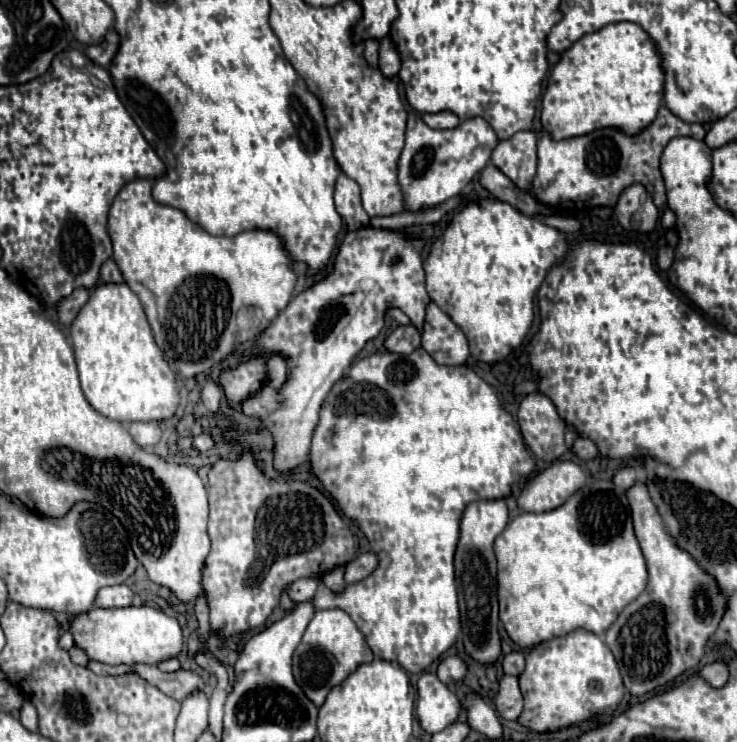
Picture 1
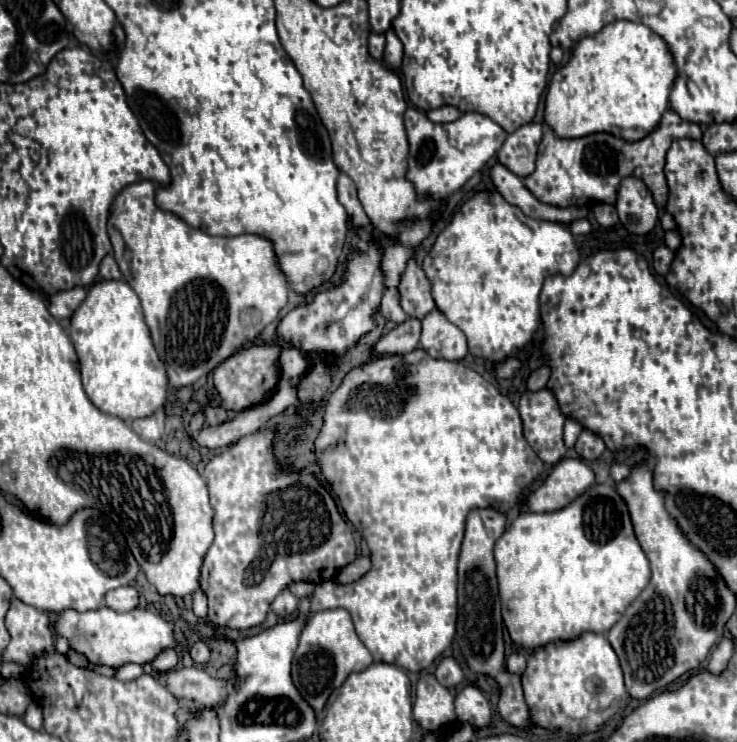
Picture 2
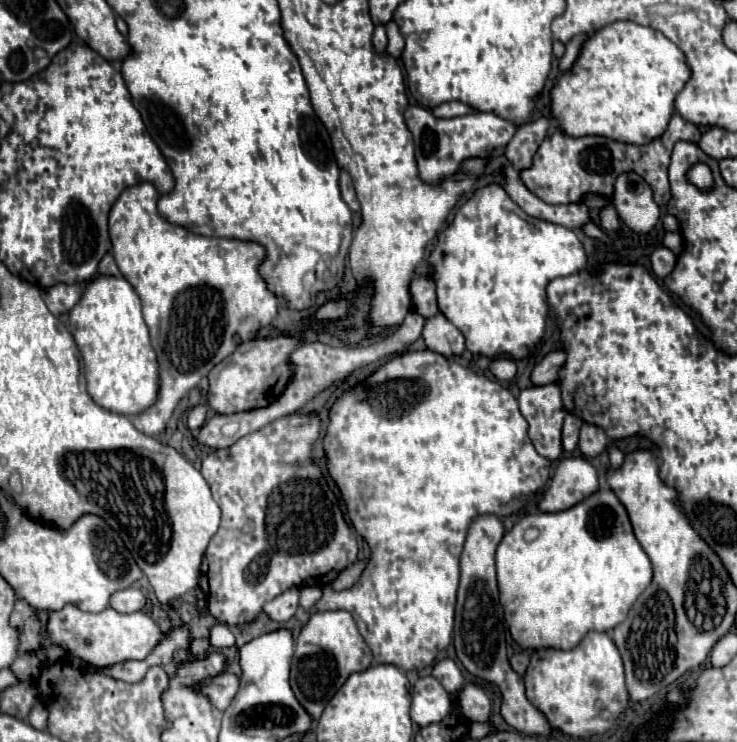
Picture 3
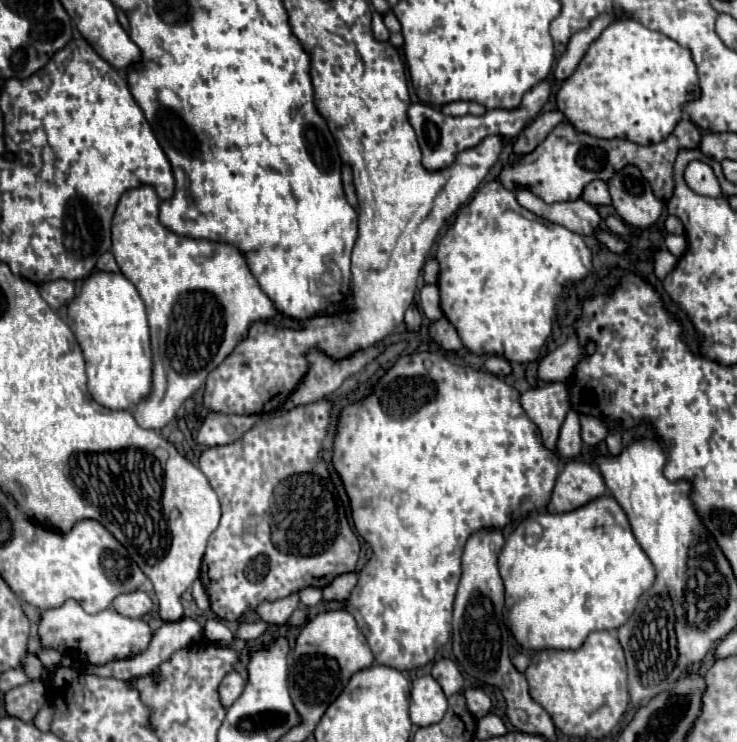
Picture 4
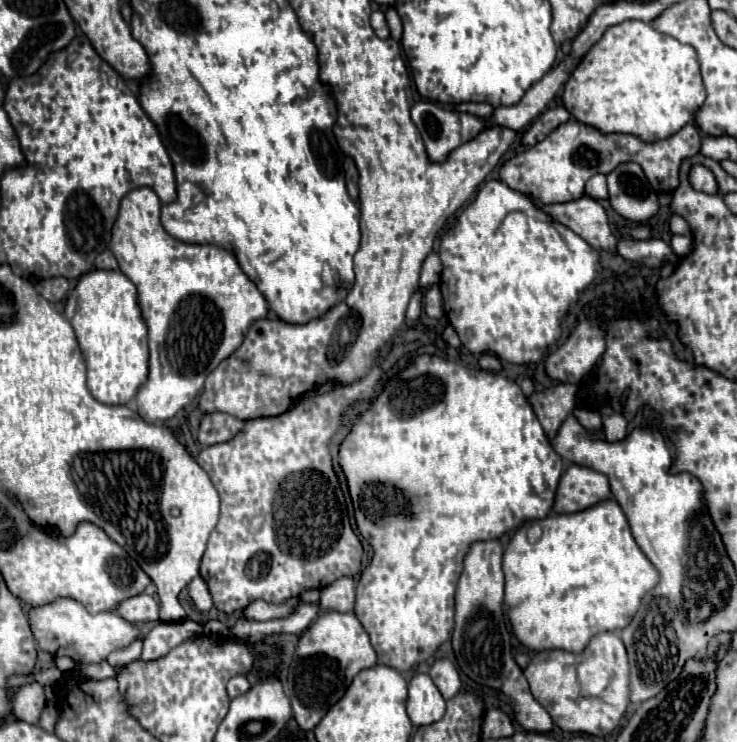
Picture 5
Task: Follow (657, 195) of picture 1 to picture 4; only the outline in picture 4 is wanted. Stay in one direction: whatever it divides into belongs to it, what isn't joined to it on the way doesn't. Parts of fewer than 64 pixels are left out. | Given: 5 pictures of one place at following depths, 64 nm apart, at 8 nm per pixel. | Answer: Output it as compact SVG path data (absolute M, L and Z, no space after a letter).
M686 116L676 124L676 128L672 130L672 134L668 138L664 138L658 144L648 144L648 146L640 146L622 138L614 138L614 140L602 140L602 138L594 138L590 134L580 134L576 130L572 130L572 126L568 122L560 122L542 144L536 146L536 150L524 158L520 158L520 162L516 166L508 166L502 170L500 180L502 186L508 190L514 190L518 186L528 188L532 194L540 196L544 202L552 204L552 202L566 202L566 200L578 200L582 190L594 182L594 180L602 180L608 182L612 180L612 176L632 164L636 168L640 168L642 176L650 182L654 196L660 202L668 202L674 190L674 180L672 180L672 164L676 160L676 154L680 148L698 148L700 144L700 130L694 122L690 122Z

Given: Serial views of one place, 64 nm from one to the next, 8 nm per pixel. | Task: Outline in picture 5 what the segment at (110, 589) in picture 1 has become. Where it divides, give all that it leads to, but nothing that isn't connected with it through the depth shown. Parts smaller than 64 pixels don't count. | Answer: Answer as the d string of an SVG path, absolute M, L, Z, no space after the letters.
M140 594L140 596L132 596L132 598L126 598L118 604L116 612L128 620L128 622L148 622L148 620L158 620L158 604L152 596L148 594Z

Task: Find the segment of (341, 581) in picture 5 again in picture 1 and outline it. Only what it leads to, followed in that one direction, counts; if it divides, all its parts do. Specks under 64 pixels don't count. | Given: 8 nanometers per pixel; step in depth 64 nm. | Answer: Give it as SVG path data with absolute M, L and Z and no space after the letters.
M374 552L358 554L352 562L346 564L346 574L344 574L346 584L354 584L354 582L364 580L366 576L370 576L376 570L376 564L378 564L378 560L376 560Z

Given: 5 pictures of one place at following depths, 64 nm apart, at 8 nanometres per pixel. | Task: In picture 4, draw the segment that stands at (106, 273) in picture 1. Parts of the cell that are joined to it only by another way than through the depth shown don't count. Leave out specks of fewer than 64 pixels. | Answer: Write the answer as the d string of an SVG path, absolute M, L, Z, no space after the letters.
M104 252L100 258L98 258L98 264L96 264L96 270L100 272L120 272L118 270L118 264L112 256L112 252Z

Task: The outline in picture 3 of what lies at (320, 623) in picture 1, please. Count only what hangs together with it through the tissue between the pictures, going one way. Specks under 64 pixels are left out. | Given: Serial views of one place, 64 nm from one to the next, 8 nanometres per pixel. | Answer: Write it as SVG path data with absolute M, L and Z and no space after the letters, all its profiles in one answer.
M346 610L316 612L310 616L300 636L296 638L296 650L292 658L290 684L300 704L310 712L314 720L320 718L328 700L346 682L352 672L362 672L372 664L372 652L364 638L358 634L356 624Z

